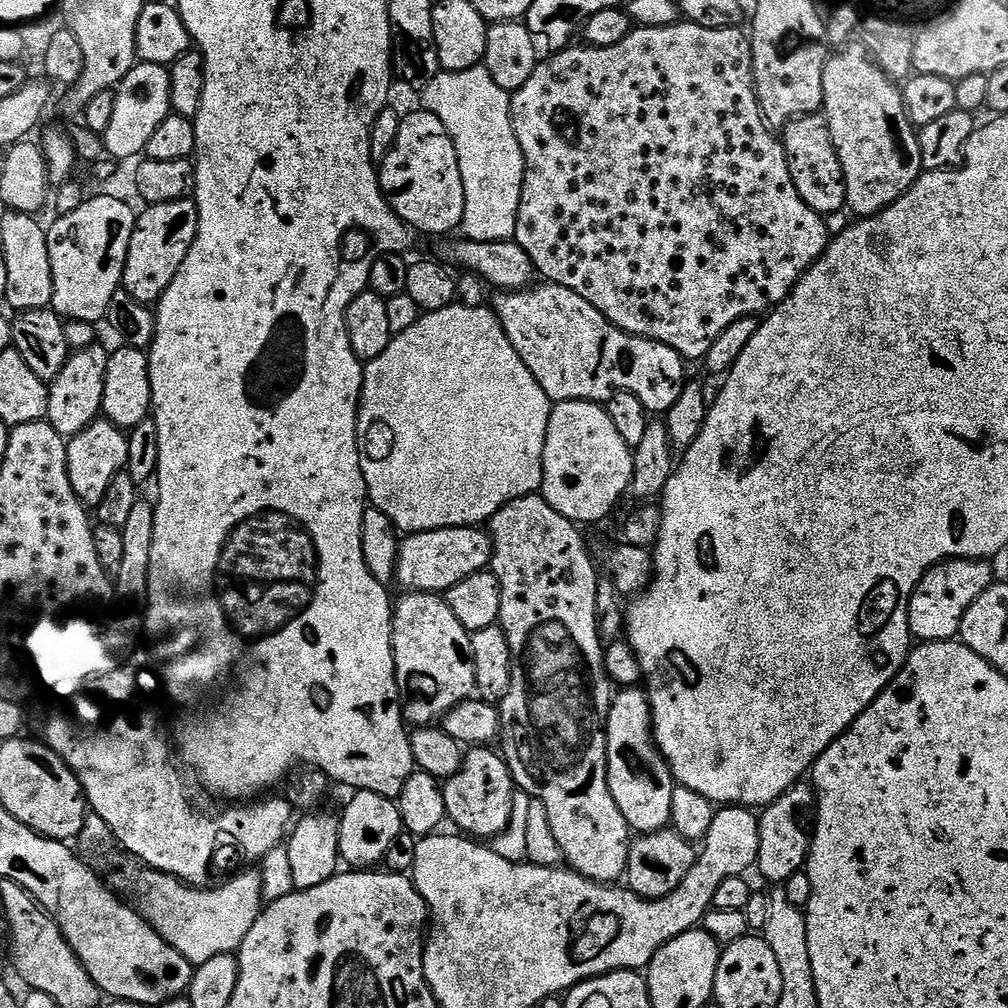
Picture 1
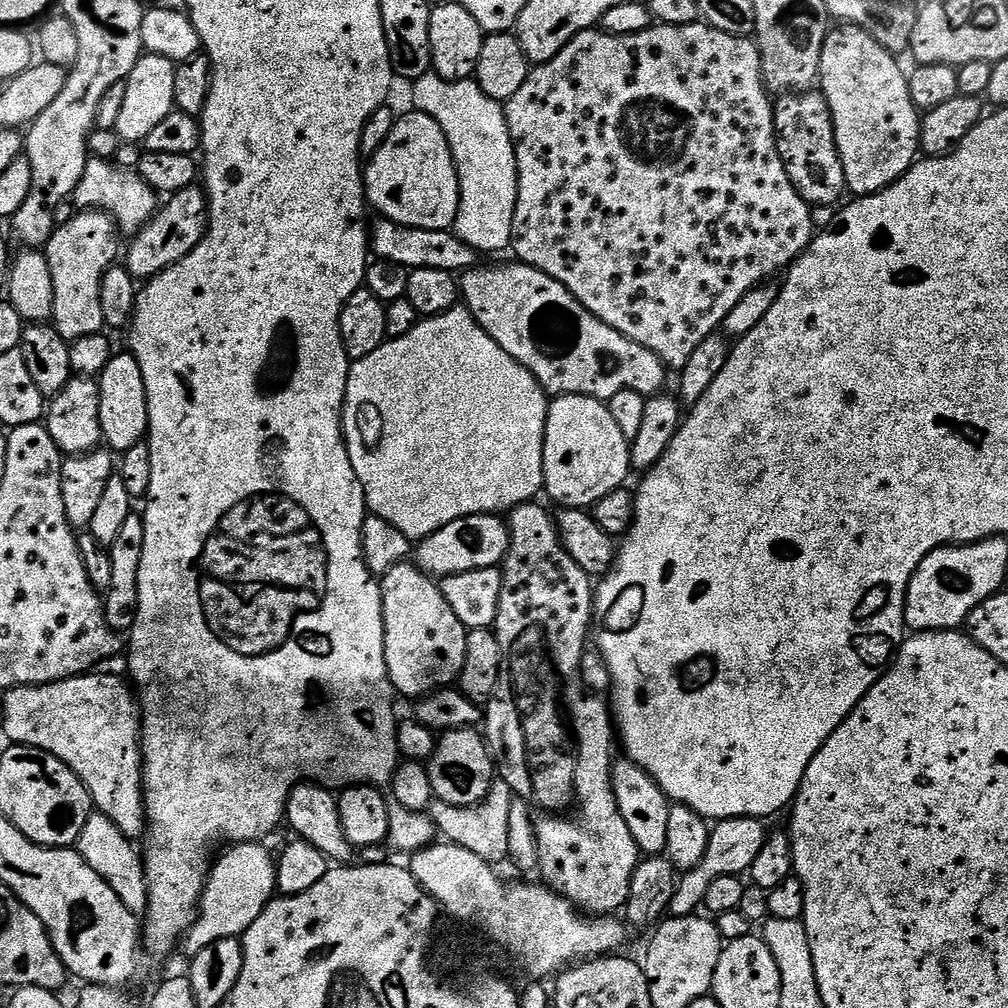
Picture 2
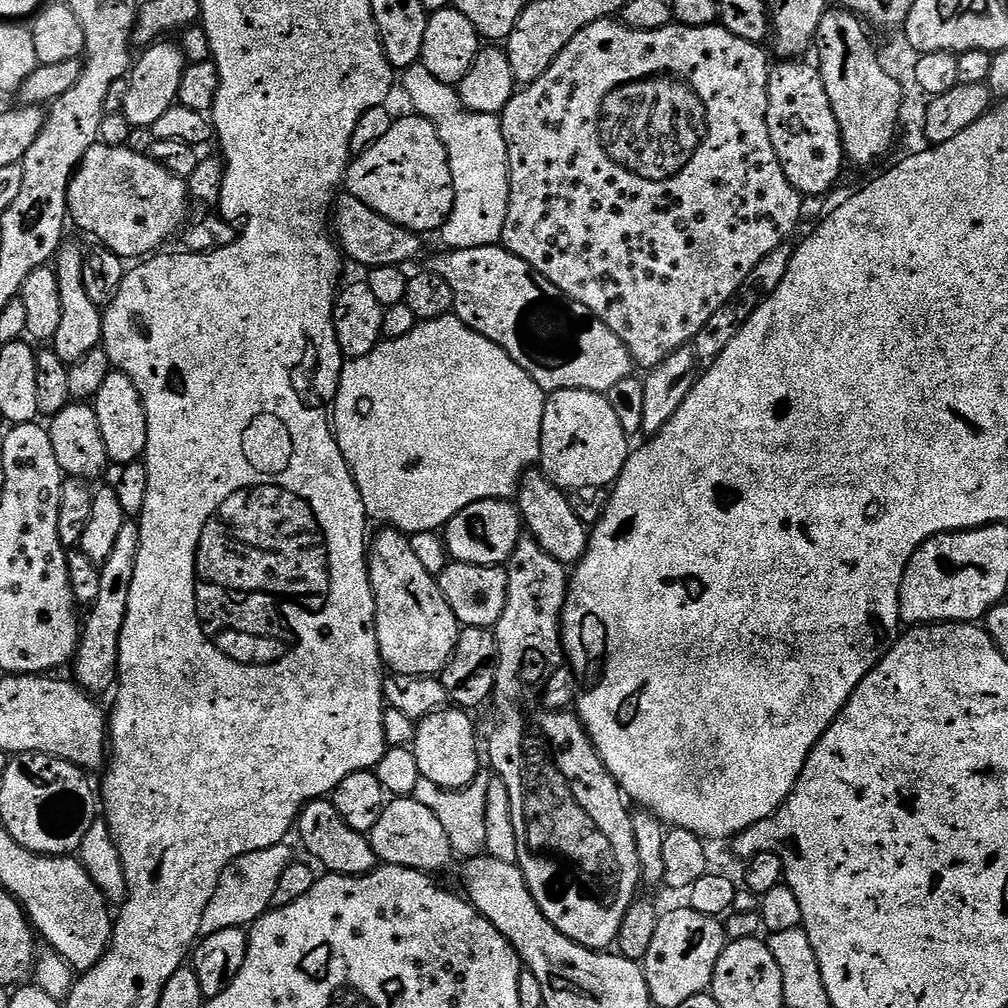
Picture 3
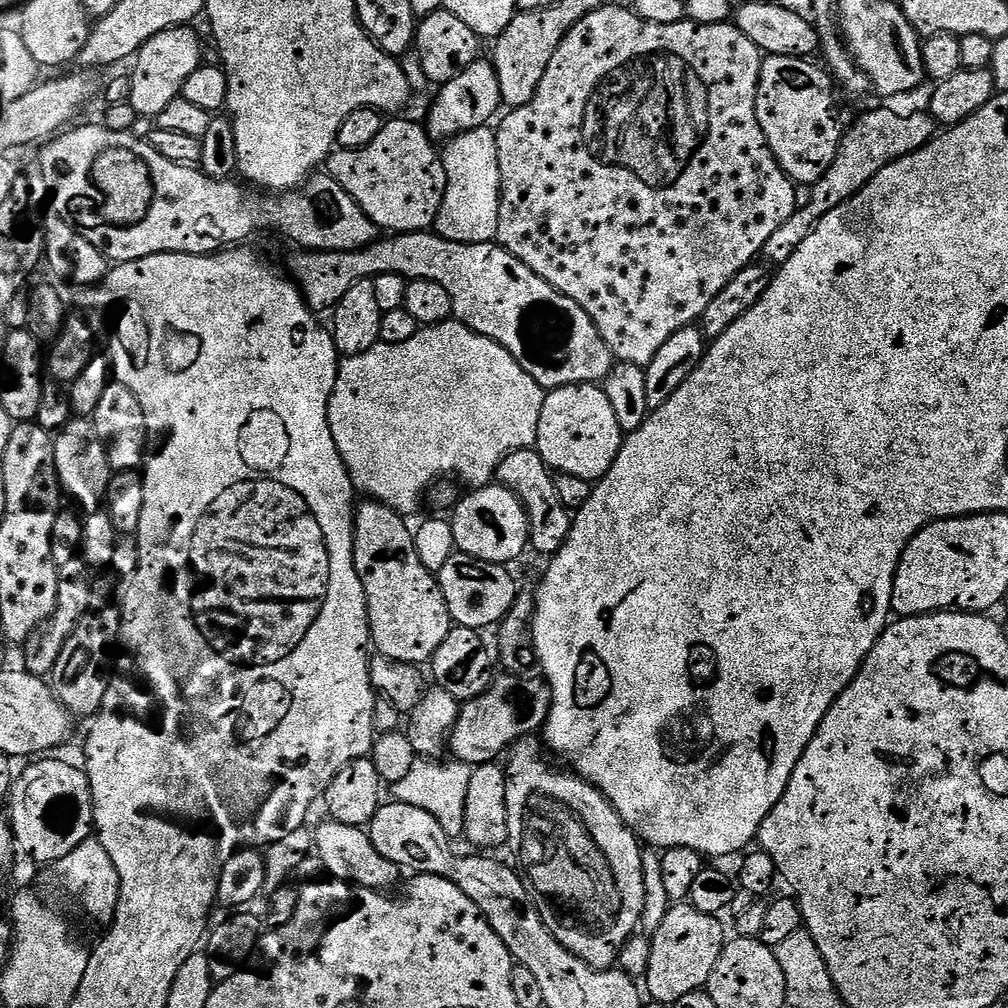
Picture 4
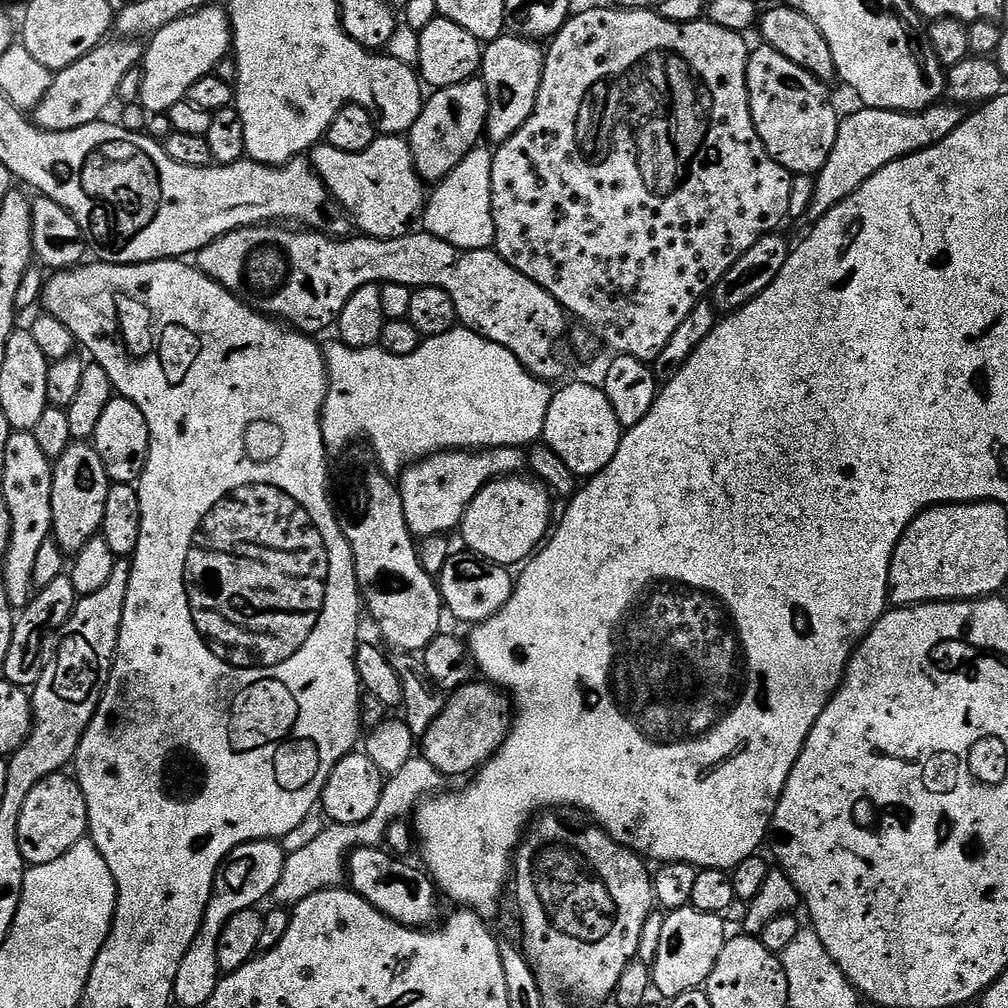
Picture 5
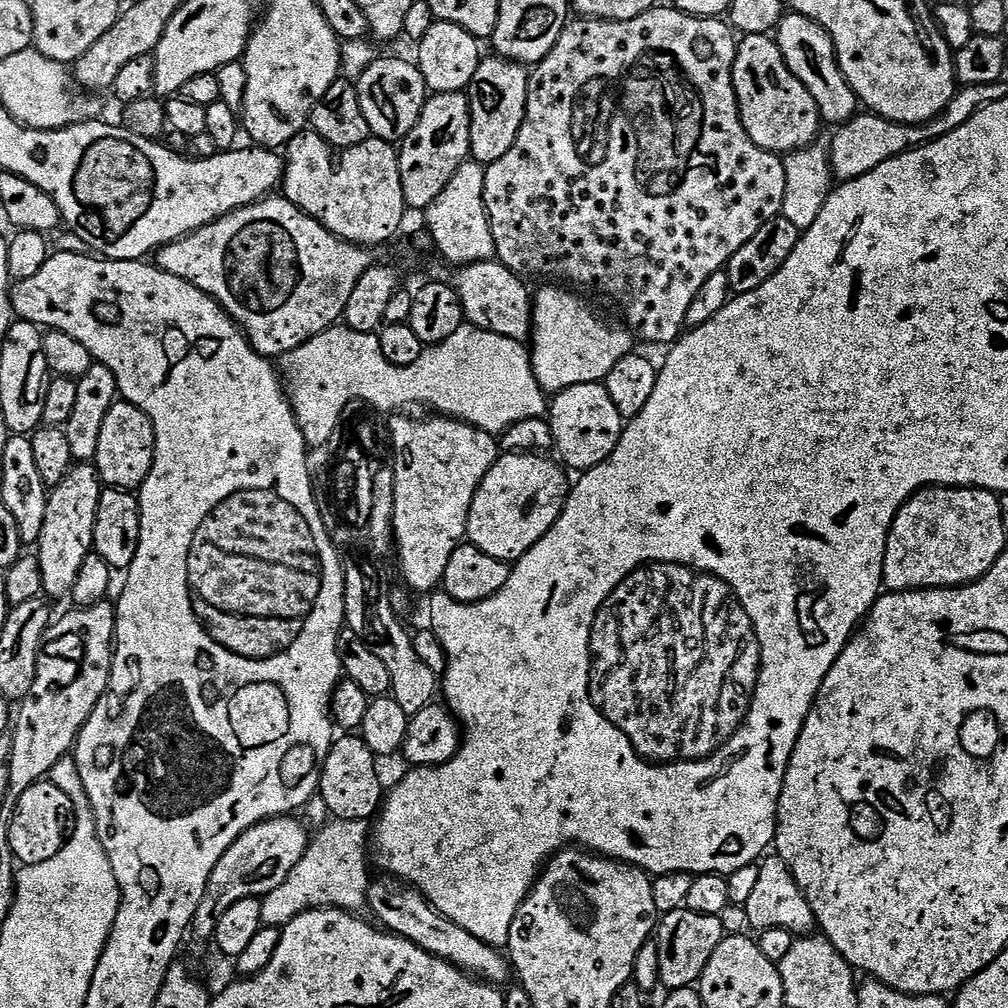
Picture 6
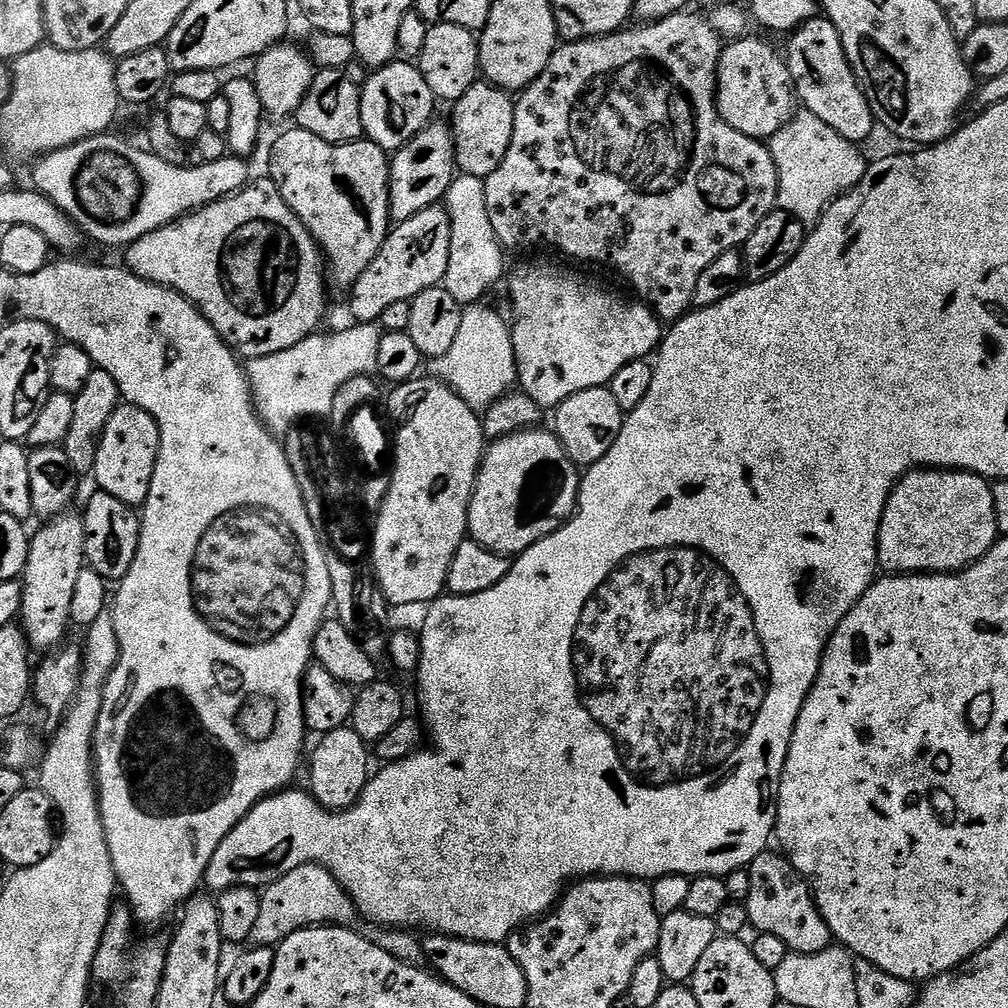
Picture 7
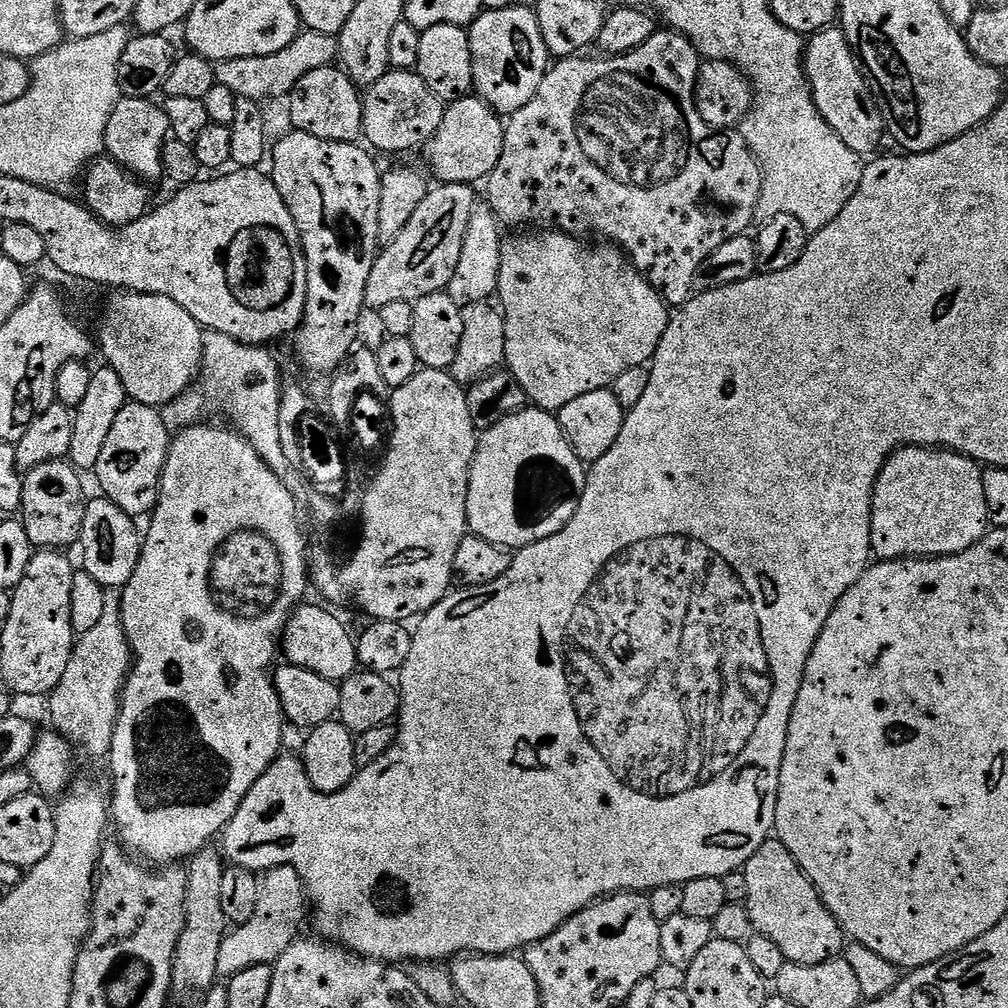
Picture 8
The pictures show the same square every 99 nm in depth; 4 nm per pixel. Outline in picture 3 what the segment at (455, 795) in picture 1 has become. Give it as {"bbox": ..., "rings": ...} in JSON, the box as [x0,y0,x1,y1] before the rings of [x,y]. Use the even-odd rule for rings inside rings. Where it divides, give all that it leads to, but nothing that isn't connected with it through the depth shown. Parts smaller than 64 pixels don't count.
{"bbox":[410,706,482,790],"rings":[[[445,706],[416,725],[416,736],[410,747],[421,777],[434,782],[434,786],[457,790],[469,788],[481,775],[482,748],[476,745],[476,728],[468,716],[471,715],[463,708]]]}

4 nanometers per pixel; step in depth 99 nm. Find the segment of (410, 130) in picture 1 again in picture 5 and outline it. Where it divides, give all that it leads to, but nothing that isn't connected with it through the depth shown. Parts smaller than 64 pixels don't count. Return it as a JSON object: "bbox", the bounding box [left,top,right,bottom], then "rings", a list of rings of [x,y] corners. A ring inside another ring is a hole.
{"bbox":[311,134,426,240],"rings":[[[380,134],[376,141],[361,152],[347,152],[321,142],[311,149],[312,169],[322,178],[322,182],[330,190],[330,194],[344,207],[344,211],[352,217],[353,225],[363,235],[376,236],[379,240],[389,240],[395,236],[403,236],[417,223],[426,203],[426,184],[421,180],[412,157],[412,148],[407,139],[400,134]]]}

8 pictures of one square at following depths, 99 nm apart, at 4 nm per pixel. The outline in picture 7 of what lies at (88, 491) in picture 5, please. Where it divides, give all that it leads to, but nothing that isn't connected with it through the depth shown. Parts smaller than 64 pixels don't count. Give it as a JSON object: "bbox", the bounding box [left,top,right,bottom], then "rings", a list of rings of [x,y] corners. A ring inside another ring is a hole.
{"bbox":[20,510,86,650],"rings":[[[69,510],[39,526],[41,528],[32,536],[30,558],[22,577],[24,593],[20,620],[33,649],[52,650],[65,639],[64,627],[70,624],[70,601],[74,595],[74,585],[78,574],[82,574],[86,567],[84,518],[79,511]]]}

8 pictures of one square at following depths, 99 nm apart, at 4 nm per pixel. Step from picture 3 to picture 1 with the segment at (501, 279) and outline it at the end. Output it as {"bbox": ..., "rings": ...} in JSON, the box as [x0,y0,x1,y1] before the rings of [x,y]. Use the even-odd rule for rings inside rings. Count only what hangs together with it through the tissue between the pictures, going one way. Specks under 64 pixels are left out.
{"bbox":[494,282,686,414],"rings":[[[540,282],[525,291],[506,292],[497,297],[494,311],[502,322],[502,330],[506,330],[506,338],[510,338],[510,346],[518,350],[522,362],[526,362],[538,386],[542,386],[549,400],[607,402],[616,392],[629,392],[638,394],[638,398],[642,398],[642,402],[652,414],[666,414],[670,406],[678,402],[678,394],[682,394],[686,383],[684,357],[662,342],[623,332],[598,310],[594,310],[594,306],[590,306],[590,302],[582,298],[582,294],[574,294],[574,290],[561,284]]]}

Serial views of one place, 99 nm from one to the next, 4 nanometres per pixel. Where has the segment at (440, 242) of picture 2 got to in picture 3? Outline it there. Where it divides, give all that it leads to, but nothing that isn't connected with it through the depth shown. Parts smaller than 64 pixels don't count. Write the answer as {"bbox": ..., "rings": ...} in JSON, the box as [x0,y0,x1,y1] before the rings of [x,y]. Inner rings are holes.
{"bbox":[334,194,421,270],"rings":[[[344,194],[334,205],[334,236],[338,241],[341,253],[348,256],[364,270],[381,268],[382,266],[404,266],[420,252],[421,237],[409,228],[398,226],[382,214],[370,210],[366,202],[358,202],[353,196]]]}

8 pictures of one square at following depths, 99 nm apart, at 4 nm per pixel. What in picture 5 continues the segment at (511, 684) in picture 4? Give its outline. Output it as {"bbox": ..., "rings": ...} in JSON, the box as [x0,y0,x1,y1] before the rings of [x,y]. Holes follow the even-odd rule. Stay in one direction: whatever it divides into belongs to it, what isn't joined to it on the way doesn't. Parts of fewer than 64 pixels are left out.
{"bbox":[422,682,514,778],"rings":[[[488,682],[464,684],[445,699],[444,709],[430,722],[430,728],[426,730],[422,737],[423,758],[446,778],[464,775],[464,777],[467,777],[470,773],[479,769],[480,765],[486,763],[502,746],[502,742],[508,737],[508,731],[512,729],[513,715],[514,705],[499,687]]]}

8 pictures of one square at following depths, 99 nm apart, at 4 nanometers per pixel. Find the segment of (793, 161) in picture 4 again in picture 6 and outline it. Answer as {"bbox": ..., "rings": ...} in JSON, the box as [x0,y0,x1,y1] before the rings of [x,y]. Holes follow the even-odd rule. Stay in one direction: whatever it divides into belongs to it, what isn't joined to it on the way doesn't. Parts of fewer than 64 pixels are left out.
{"bbox":[732,35,822,154],"rings":[[[771,35],[744,36],[739,41],[734,58],[732,85],[746,134],[757,146],[767,152],[791,154],[817,143],[822,129],[818,102],[810,90],[786,66],[782,50]]]}

